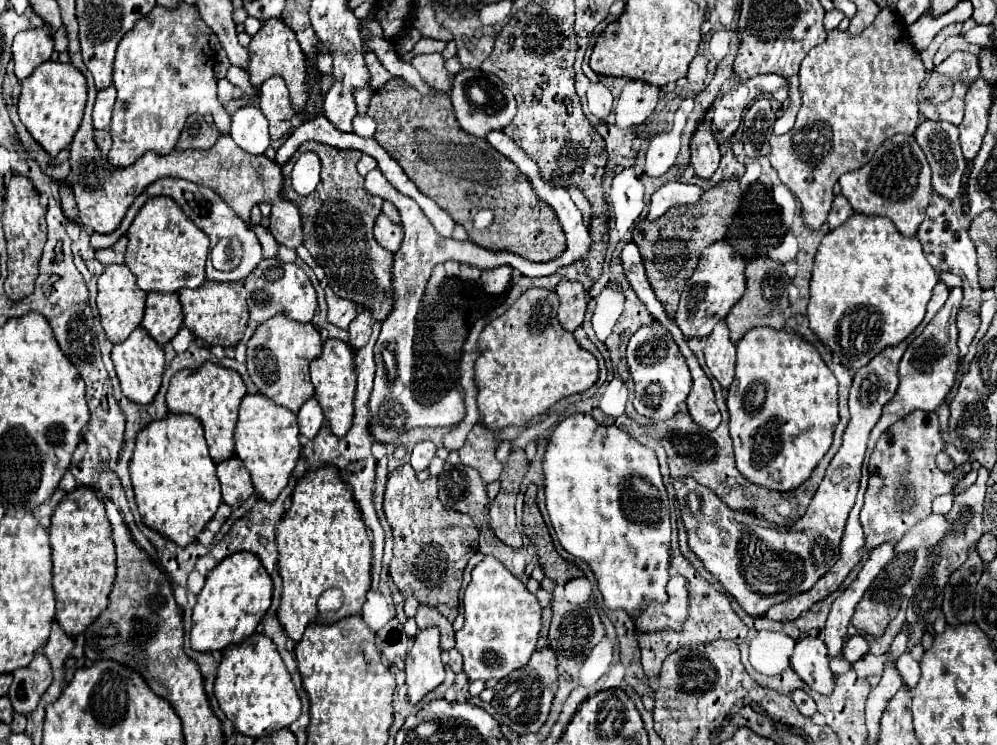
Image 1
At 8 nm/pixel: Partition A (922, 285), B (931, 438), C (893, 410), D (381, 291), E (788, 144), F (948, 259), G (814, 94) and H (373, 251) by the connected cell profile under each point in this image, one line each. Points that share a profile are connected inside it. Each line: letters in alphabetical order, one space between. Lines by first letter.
A
B
C
D H
E G
F

